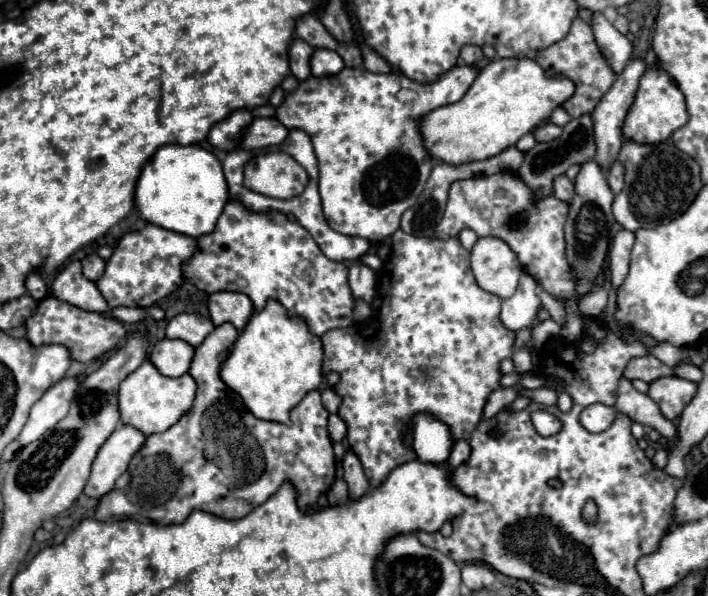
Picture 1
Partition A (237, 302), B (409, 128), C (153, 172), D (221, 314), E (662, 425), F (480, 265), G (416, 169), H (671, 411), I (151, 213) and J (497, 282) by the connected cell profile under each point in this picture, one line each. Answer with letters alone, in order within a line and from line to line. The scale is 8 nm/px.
A D
B G
C I
E
F J
H

